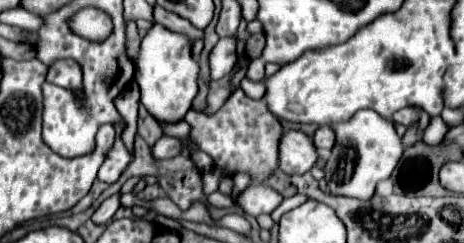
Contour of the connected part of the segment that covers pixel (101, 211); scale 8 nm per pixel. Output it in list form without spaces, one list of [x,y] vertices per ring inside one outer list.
[[[118,194],[116,196],[110,196],[110,198],[106,198],[102,204],[100,204],[100,208],[92,214],[92,222],[94,224],[108,224],[108,220],[114,216],[114,212],[120,208],[120,200],[118,200]]]

